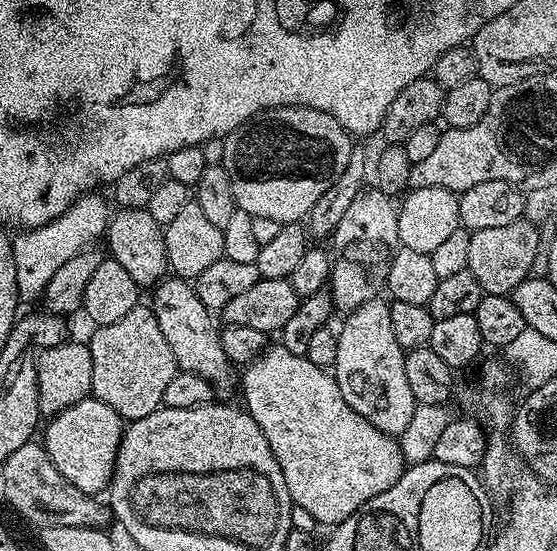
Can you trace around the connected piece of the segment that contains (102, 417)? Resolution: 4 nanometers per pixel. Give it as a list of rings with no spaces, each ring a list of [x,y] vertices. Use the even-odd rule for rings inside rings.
[[[87,398],[76,402],[76,406],[68,406],[68,410],[49,417],[45,424],[44,447],[56,470],[60,470],[60,474],[64,474],[64,478],[68,478],[76,490],[87,494],[105,493],[114,476],[116,458],[120,451],[124,431],[122,416],[116,414],[112,406],[104,406],[104,402]]]

